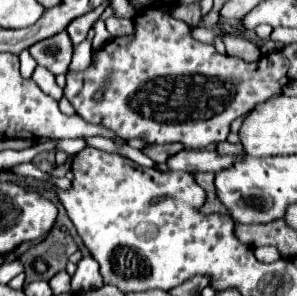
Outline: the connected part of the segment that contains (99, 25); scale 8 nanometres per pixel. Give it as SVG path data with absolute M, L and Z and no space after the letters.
M100 16L100 18L94 22L94 46L96 46L96 48L102 48L108 40L110 40L110 34L106 32L104 20L102 20L102 16Z

